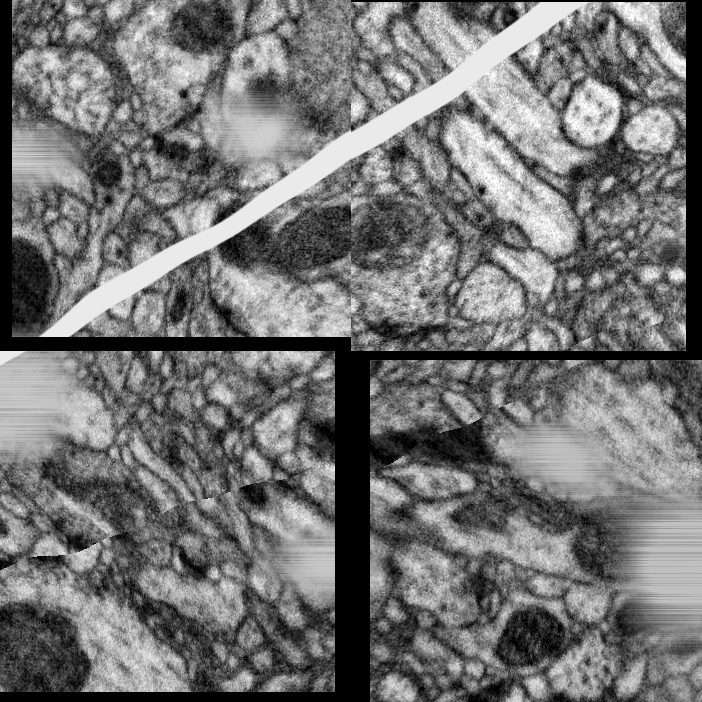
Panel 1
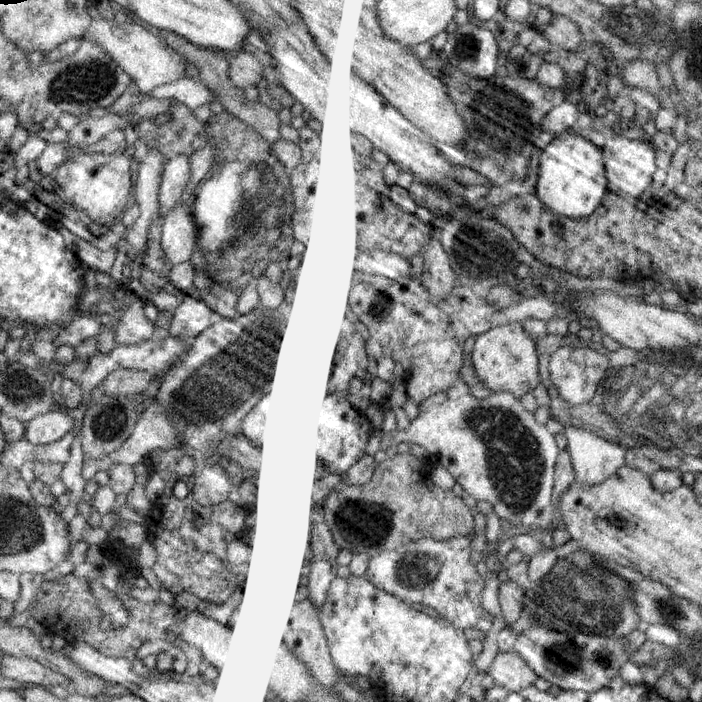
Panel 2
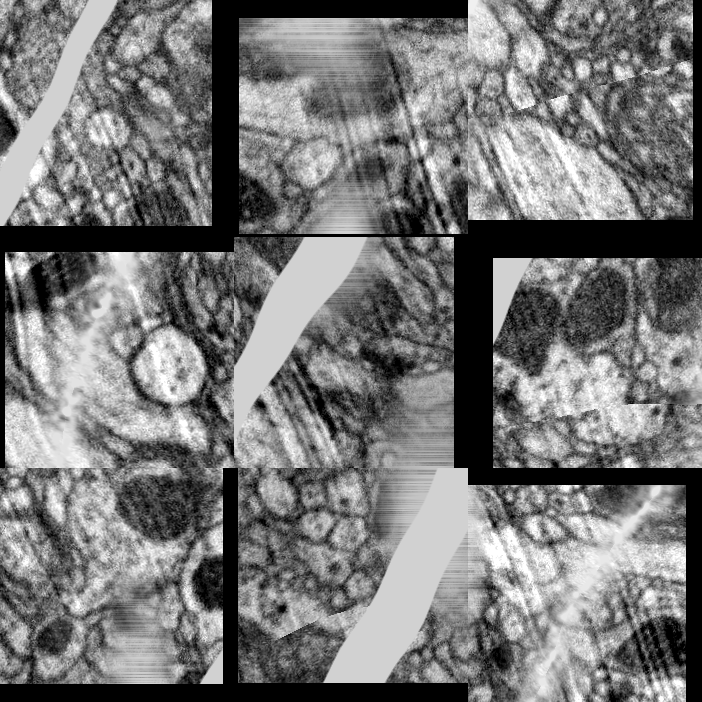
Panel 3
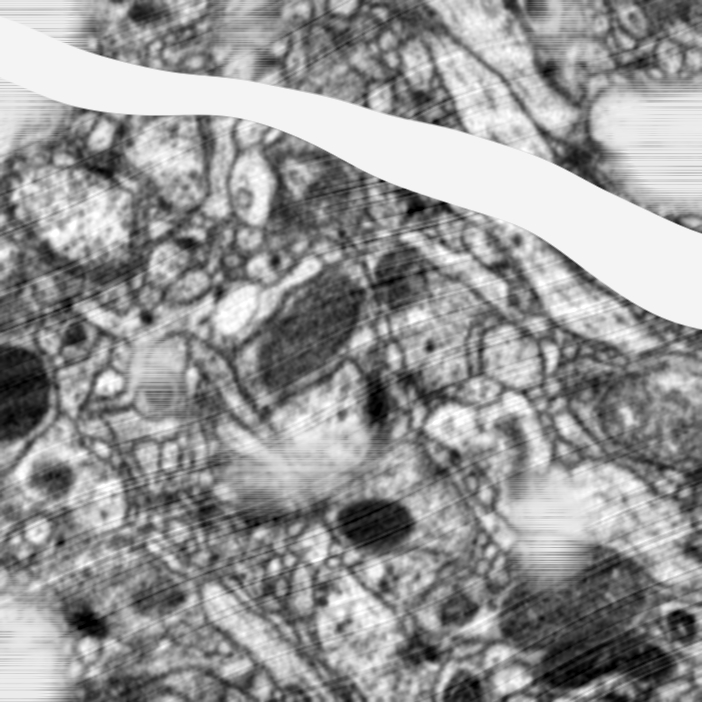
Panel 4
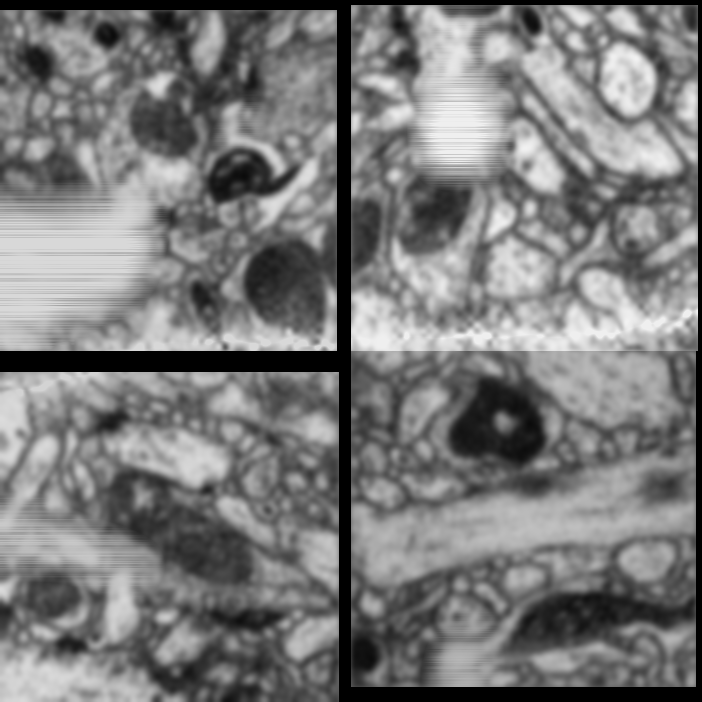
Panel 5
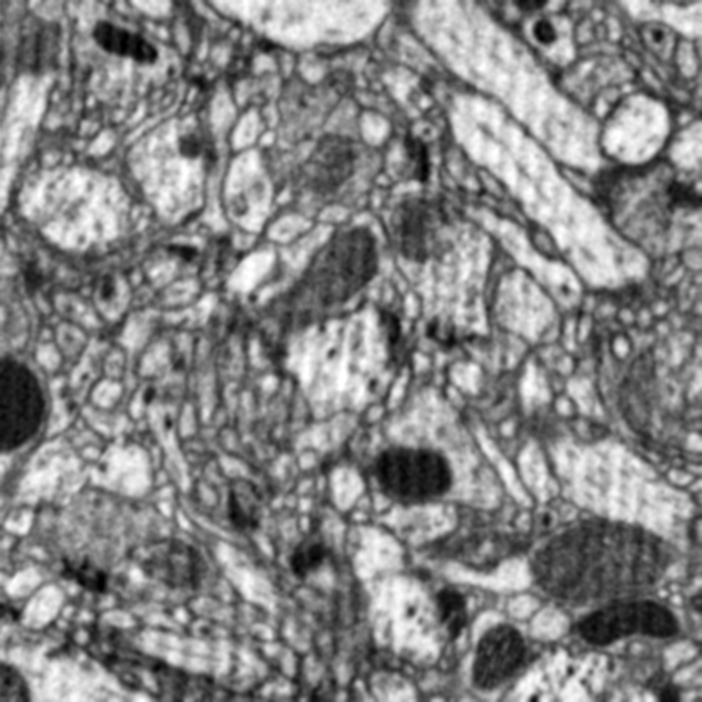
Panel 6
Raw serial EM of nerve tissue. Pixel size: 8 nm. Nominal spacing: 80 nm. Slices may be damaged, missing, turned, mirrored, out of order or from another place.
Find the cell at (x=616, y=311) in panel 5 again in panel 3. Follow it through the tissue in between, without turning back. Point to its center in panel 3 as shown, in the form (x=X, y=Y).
(x=530, y=50)

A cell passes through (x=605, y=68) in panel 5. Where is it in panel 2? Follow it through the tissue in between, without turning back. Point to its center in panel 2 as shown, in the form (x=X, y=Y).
(x=573, y=180)

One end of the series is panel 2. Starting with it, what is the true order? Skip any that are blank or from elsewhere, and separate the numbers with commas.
2, 4, 6, 1, 3, 5

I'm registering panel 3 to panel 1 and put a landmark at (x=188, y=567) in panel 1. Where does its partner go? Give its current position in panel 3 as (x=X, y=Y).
(x=381, y=363)

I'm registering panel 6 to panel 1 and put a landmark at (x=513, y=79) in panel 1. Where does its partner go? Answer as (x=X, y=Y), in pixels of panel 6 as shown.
(x=545, y=83)

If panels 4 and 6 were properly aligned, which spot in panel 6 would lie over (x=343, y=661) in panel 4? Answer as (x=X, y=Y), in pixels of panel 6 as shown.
(x=381, y=623)

